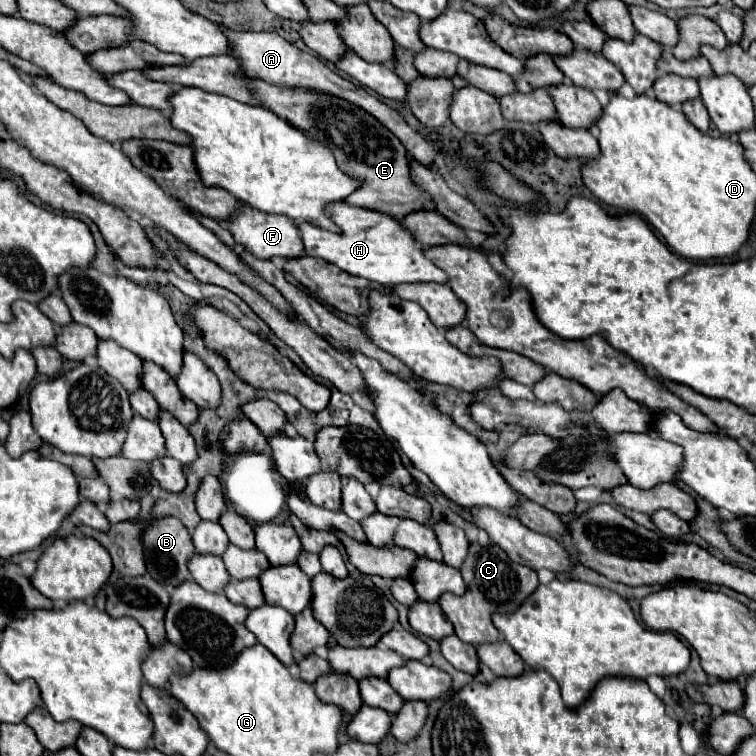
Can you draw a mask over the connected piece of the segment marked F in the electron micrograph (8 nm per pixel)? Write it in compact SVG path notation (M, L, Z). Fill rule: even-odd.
M242 206L238 210L238 214L228 220L228 230L232 232L232 236L236 238L236 242L240 246L244 246L248 252L252 252L258 258L290 260L290 258L304 256L304 244L302 244L302 238L300 238L300 230L298 230L296 222L288 216L264 214L264 212L252 210L250 206Z

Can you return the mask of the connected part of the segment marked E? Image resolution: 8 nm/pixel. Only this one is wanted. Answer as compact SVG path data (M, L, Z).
M256 78L248 82L268 110L328 146L334 152L338 166L348 172L348 176L360 178L364 182L360 190L348 196L348 204L380 210L384 214L392 214L394 218L402 218L416 210L436 210L436 204L432 202L430 194L420 190L410 178L410 162L406 148L384 126L380 138L380 122L376 122L376 118L372 118L368 112L360 110L358 106L352 106L350 102L344 102L342 98L308 94L308 90L276 90L276 86L268 86L266 82L260 82Z

